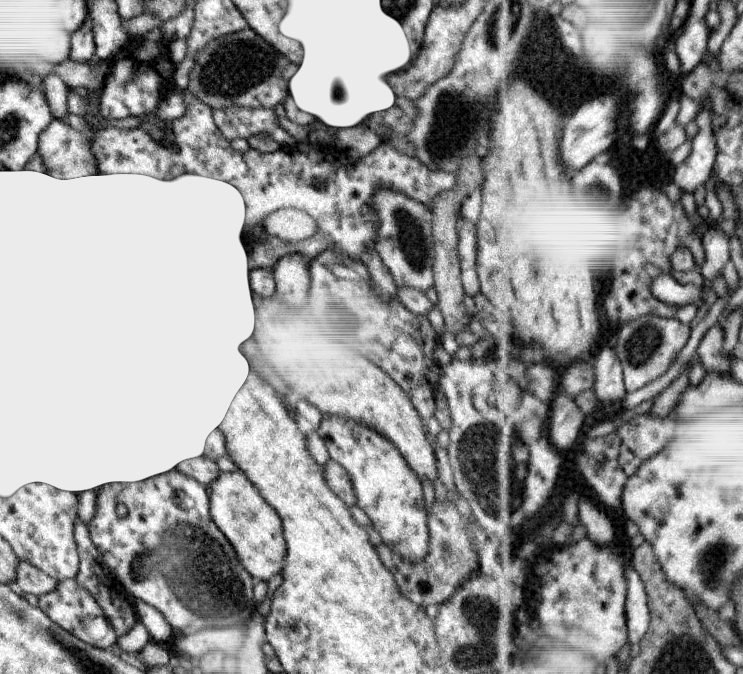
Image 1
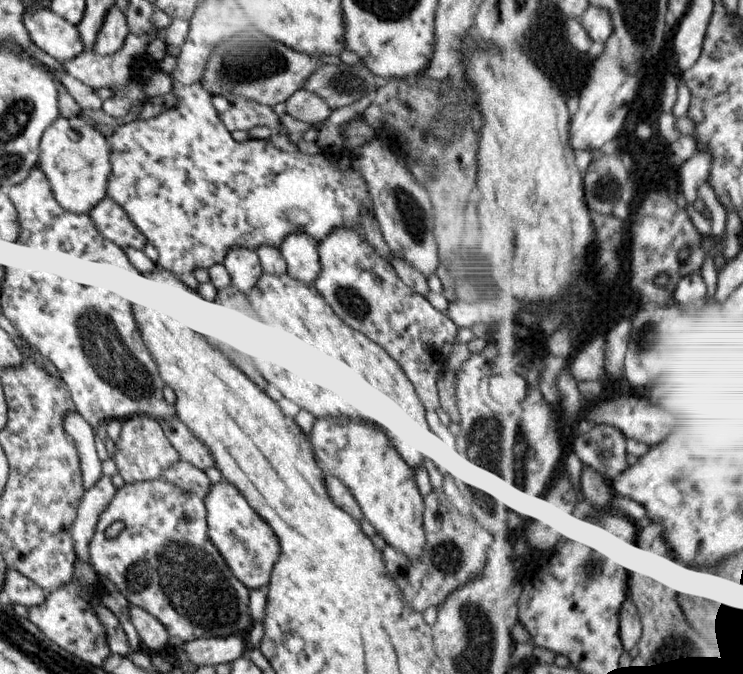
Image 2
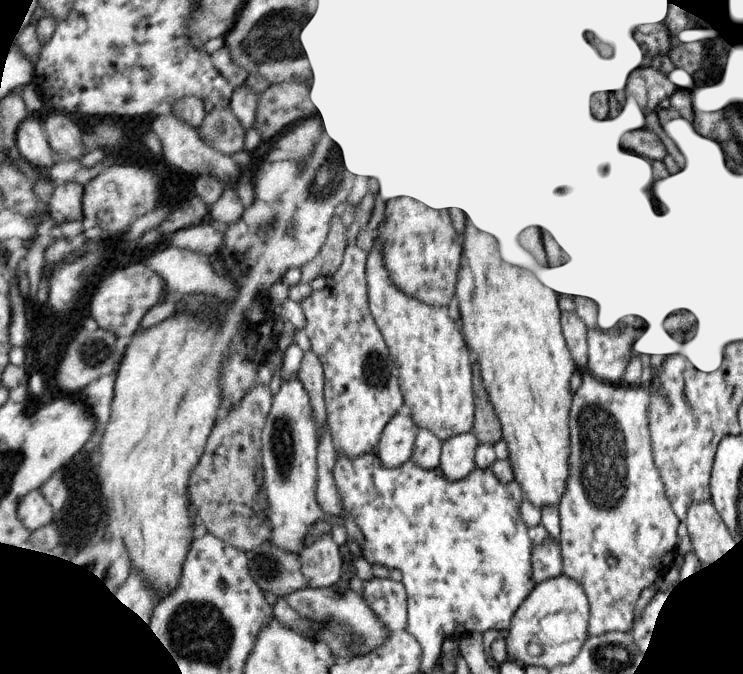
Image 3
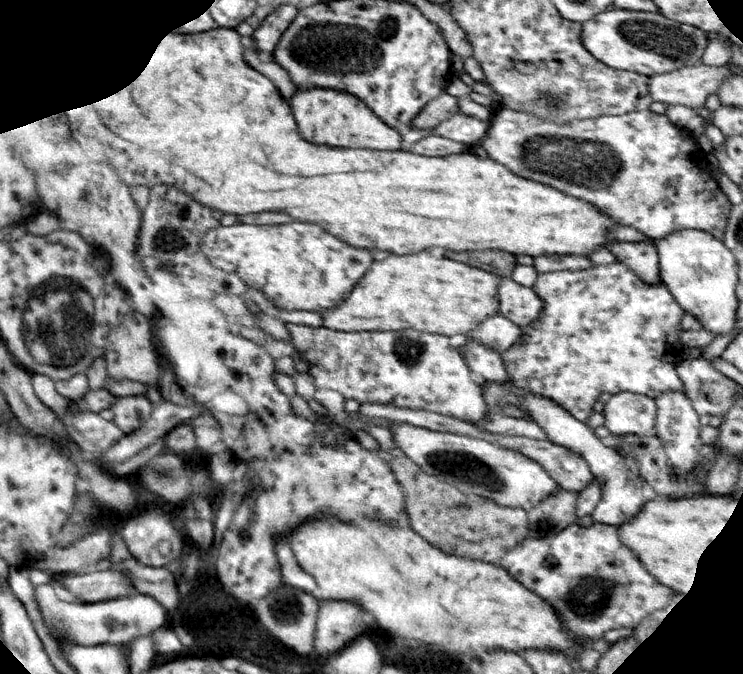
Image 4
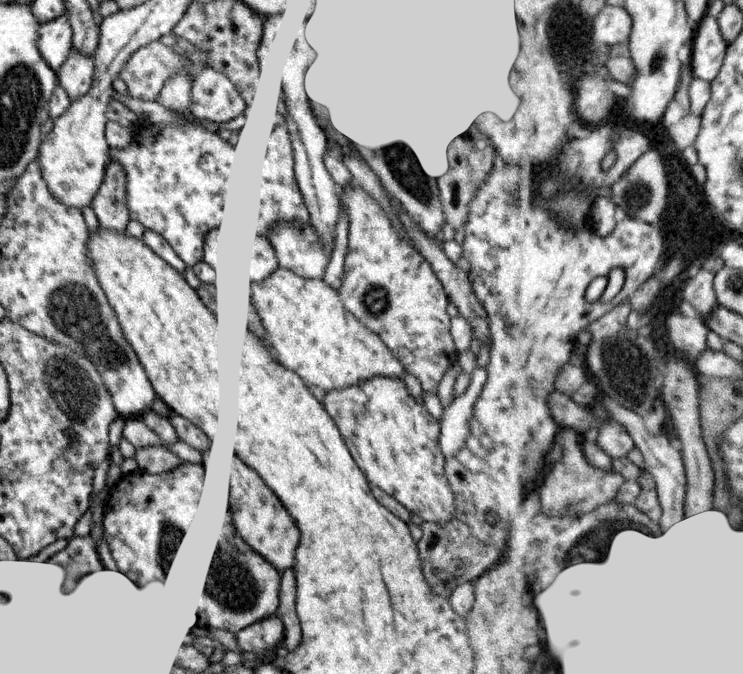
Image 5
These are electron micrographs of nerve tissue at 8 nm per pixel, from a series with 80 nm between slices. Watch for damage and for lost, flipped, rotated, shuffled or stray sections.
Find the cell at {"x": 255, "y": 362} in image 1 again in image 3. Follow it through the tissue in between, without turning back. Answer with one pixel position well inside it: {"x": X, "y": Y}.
{"x": 486, "y": 427}

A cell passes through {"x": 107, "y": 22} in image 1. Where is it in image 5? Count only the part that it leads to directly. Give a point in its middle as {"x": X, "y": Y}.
{"x": 75, "y": 76}

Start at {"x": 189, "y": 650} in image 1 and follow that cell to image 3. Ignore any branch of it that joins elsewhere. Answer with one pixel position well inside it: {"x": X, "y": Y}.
{"x": 643, "y": 141}

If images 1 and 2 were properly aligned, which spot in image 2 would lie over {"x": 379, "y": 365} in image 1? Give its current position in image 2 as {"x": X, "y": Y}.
{"x": 384, "y": 355}

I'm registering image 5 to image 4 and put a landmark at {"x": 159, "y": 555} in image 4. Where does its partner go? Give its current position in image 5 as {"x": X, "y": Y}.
{"x": 687, "y": 322}

